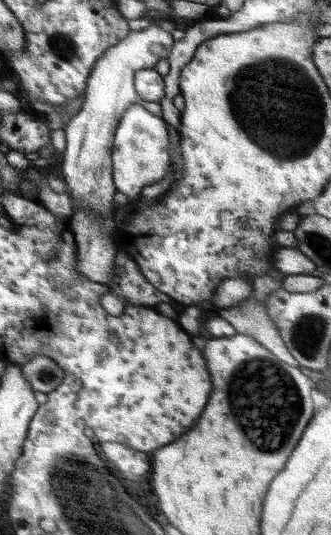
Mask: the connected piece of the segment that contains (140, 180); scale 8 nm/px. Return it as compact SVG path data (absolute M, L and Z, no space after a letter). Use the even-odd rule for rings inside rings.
M139 103L131 104L120 118L111 154L117 192L126 195L130 202L140 200L144 187L156 184L165 177L171 167L170 156L172 152L164 120L154 116Z

